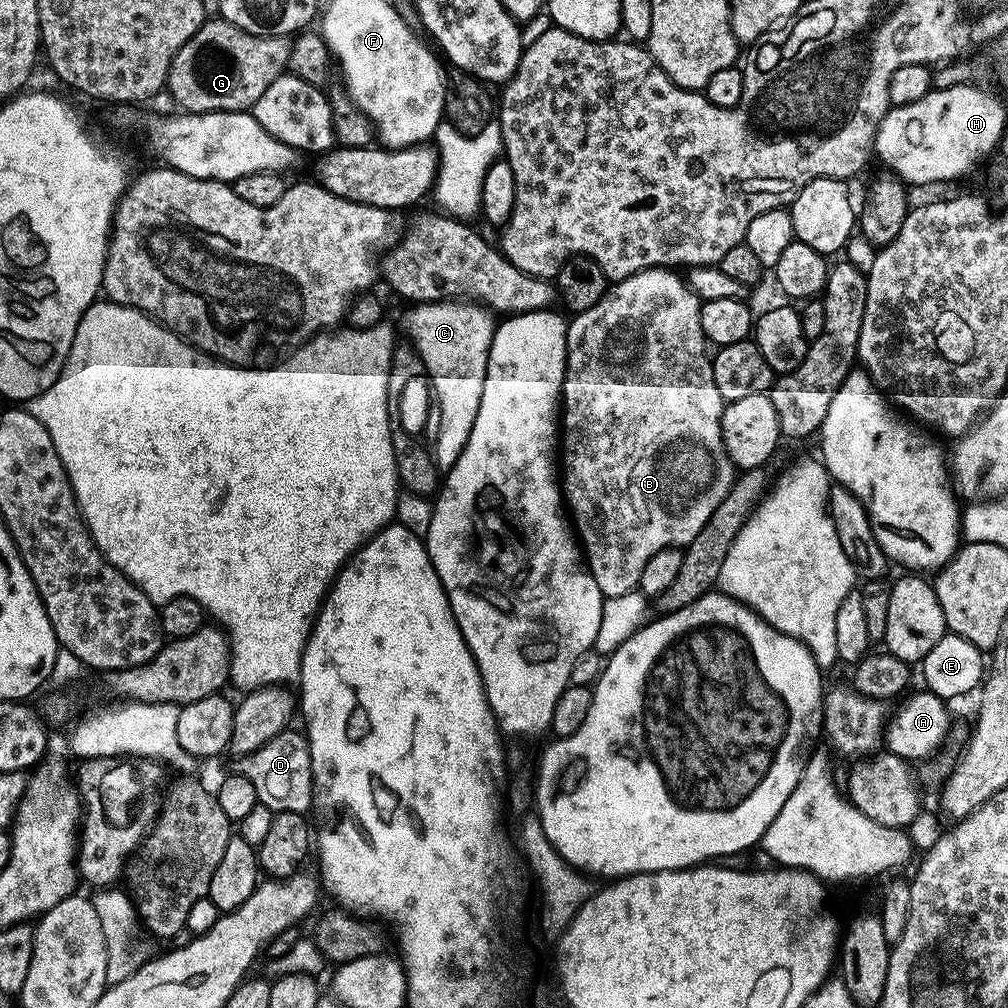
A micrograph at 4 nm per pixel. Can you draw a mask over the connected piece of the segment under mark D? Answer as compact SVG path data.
M292 731L279 732L273 740L266 741L257 752L241 756L235 761L235 771L254 782L257 801L274 814L304 814L312 808L312 755L308 749L308 738L303 731Z

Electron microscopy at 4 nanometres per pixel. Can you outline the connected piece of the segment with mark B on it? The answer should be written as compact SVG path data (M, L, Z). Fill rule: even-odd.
M661 266L648 268L645 272L636 272L624 280L617 280L597 304L590 306L590 310L575 313L568 324L568 363L564 365L562 393L562 495L574 531L582 545L587 566L604 597L633 591L639 585L642 566L646 566L646 562L650 562L654 554L664 548L683 549L690 543L698 534L698 530L702 530L702 526L710 522L710 514L718 510L718 502L726 498L734 479L734 465L724 449L720 429L720 416L724 412L726 401L722 394L718 394L718 386L714 382L710 345L704 338L700 321L702 301L688 287L683 275L675 276L672 272L675 271L671 267Z

